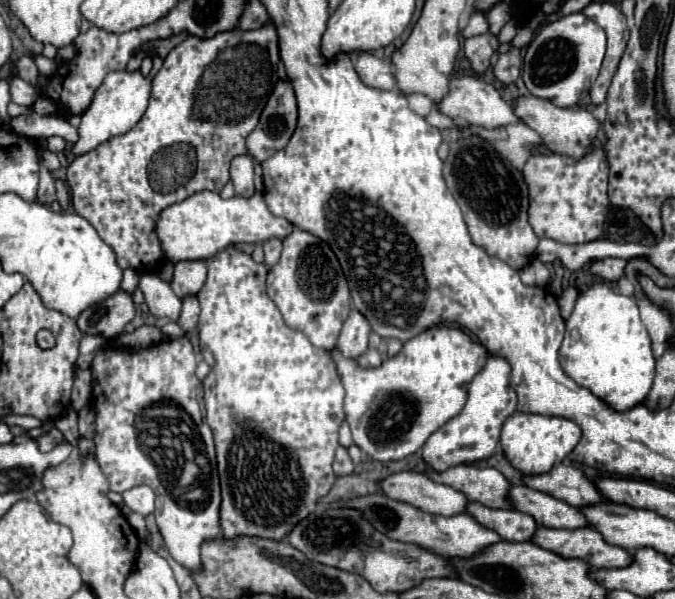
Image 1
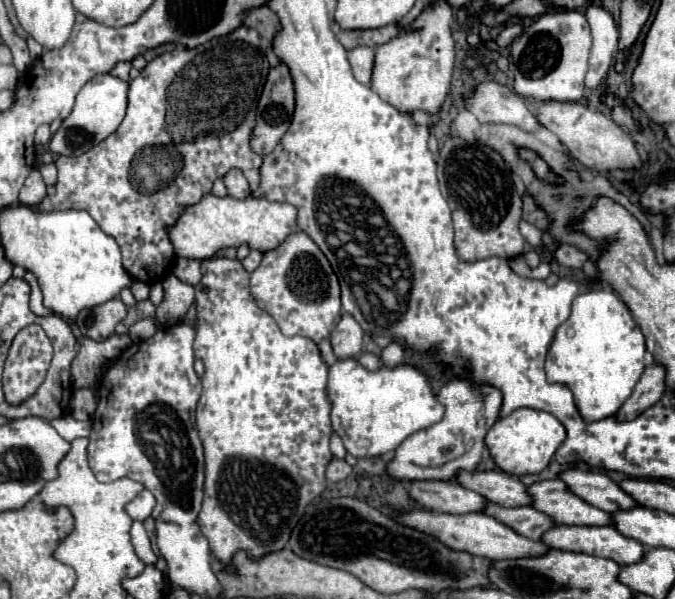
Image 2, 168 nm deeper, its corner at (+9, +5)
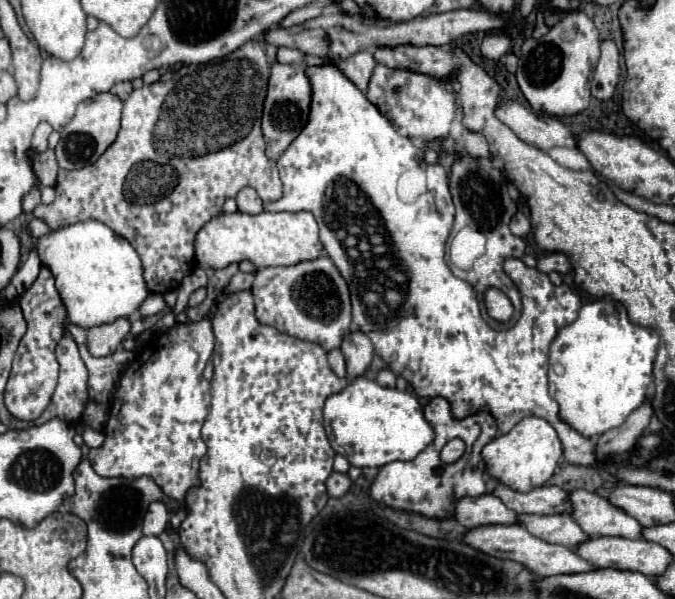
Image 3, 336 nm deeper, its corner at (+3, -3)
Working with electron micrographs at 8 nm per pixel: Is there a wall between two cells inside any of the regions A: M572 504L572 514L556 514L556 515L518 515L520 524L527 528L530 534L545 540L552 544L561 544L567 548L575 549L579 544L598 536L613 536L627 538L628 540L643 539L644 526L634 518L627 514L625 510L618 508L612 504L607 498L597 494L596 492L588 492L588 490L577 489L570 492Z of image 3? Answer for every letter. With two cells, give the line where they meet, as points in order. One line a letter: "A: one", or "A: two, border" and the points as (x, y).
A: two, border (571, 515), (580, 526), (591, 537)

